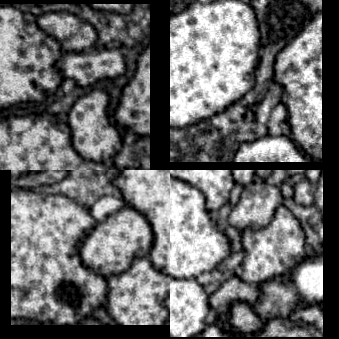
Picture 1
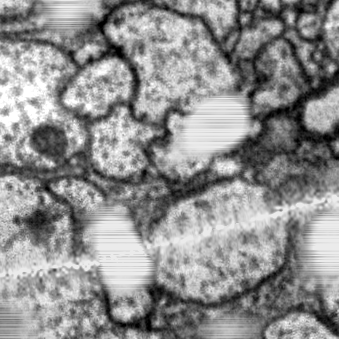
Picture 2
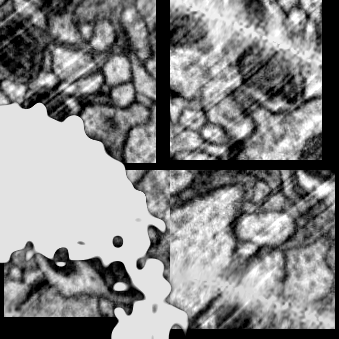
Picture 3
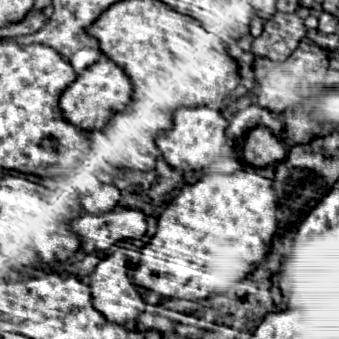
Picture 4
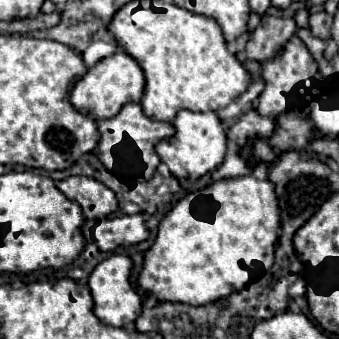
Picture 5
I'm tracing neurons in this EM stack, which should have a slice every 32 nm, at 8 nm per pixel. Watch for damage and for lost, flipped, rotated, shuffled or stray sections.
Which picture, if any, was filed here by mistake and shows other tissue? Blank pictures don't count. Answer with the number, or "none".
3

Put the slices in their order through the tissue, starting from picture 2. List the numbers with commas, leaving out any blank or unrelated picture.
2, 5, 1, 4

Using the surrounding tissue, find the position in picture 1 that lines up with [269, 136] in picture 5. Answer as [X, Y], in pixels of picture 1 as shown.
[253, 303]

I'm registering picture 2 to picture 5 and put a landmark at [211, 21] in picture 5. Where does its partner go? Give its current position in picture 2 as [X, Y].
[200, 22]

